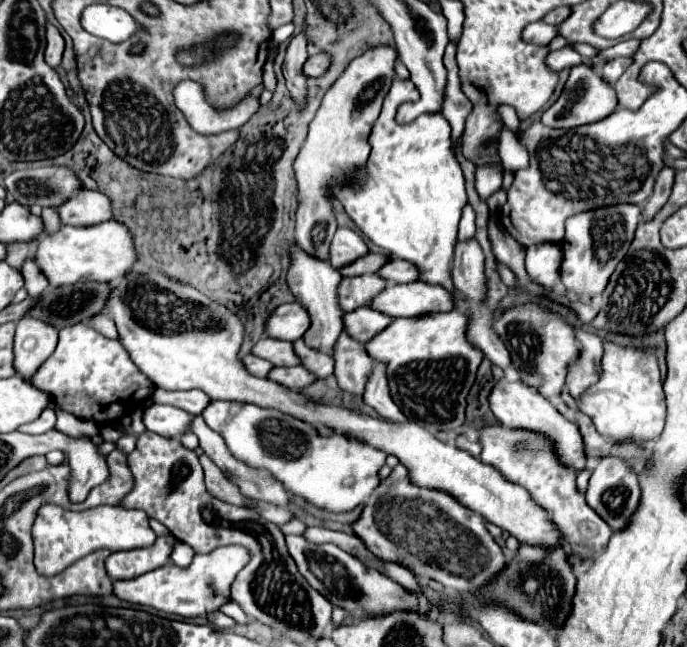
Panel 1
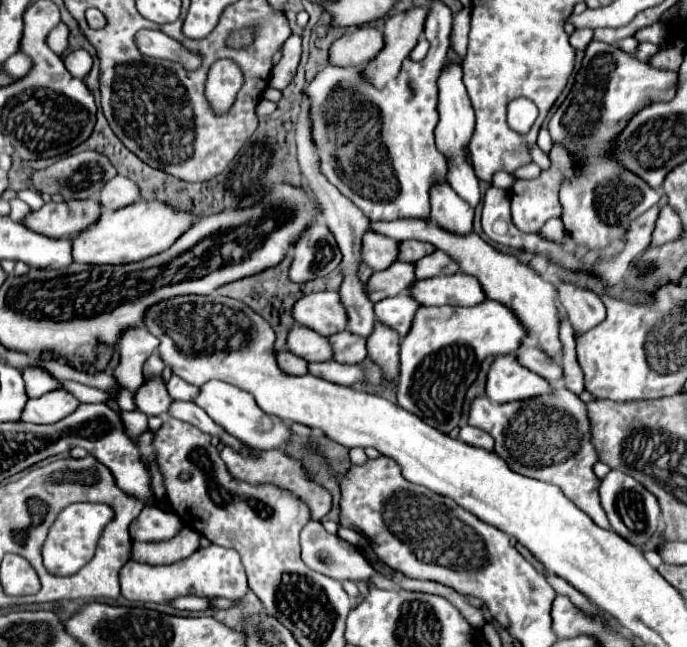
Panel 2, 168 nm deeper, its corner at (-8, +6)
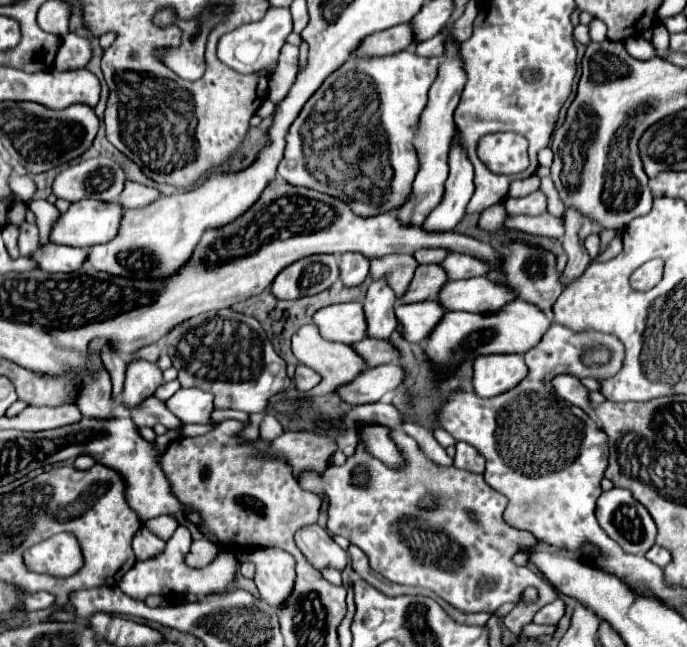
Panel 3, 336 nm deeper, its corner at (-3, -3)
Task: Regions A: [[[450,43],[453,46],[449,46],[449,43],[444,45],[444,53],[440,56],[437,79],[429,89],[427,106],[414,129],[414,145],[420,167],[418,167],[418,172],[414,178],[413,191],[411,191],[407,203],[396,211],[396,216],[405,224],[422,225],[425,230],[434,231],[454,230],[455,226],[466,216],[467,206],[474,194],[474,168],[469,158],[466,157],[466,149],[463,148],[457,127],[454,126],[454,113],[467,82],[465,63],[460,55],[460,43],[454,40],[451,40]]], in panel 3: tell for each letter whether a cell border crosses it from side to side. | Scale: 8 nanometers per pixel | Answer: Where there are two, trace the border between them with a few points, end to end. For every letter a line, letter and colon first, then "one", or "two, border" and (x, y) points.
A: two, border (456, 130), (449, 141), (444, 194), (441, 201), (421, 224)

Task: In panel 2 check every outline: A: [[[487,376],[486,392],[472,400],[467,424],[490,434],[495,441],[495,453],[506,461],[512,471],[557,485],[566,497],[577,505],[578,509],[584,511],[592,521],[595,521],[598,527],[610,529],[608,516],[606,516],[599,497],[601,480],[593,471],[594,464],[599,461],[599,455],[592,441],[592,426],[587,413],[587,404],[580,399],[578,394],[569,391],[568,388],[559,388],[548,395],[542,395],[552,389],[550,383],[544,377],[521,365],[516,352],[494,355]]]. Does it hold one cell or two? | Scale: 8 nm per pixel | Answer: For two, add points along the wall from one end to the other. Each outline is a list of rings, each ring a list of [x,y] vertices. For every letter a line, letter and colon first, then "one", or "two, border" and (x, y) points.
A: two, border (484, 395), (493, 402), (506, 402), (541, 395)

